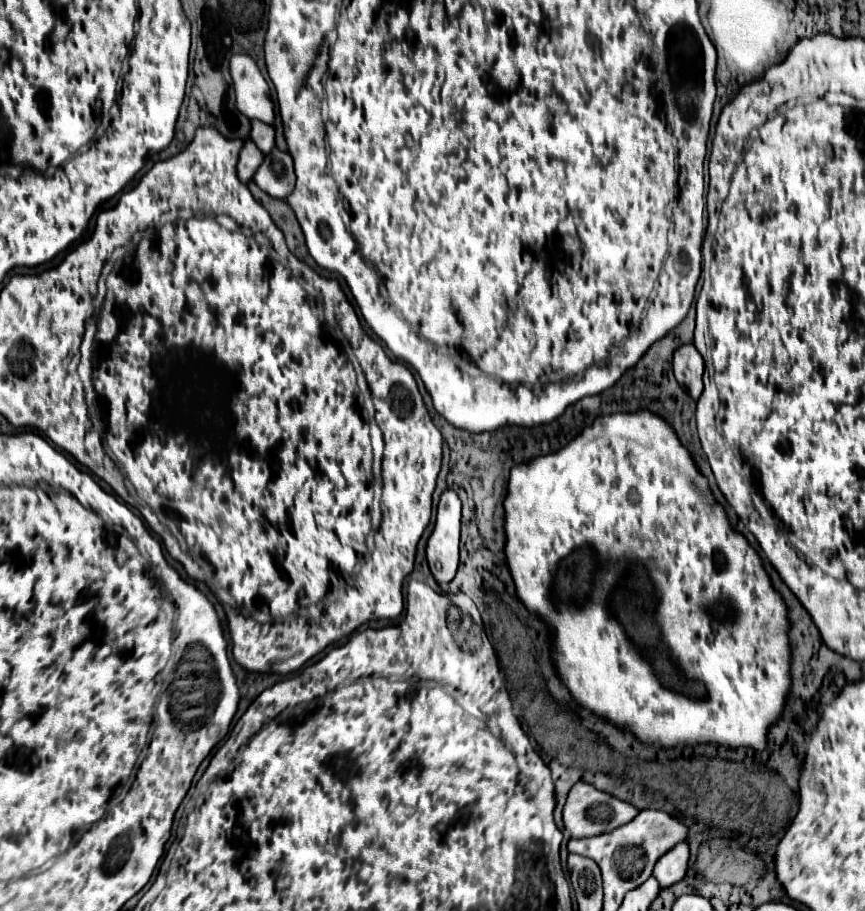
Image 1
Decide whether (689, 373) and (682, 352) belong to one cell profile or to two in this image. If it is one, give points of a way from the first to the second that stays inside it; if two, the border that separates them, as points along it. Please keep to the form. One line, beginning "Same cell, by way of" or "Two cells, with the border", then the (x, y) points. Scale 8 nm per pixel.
Same cell, by way of (692, 374), (693, 356)

